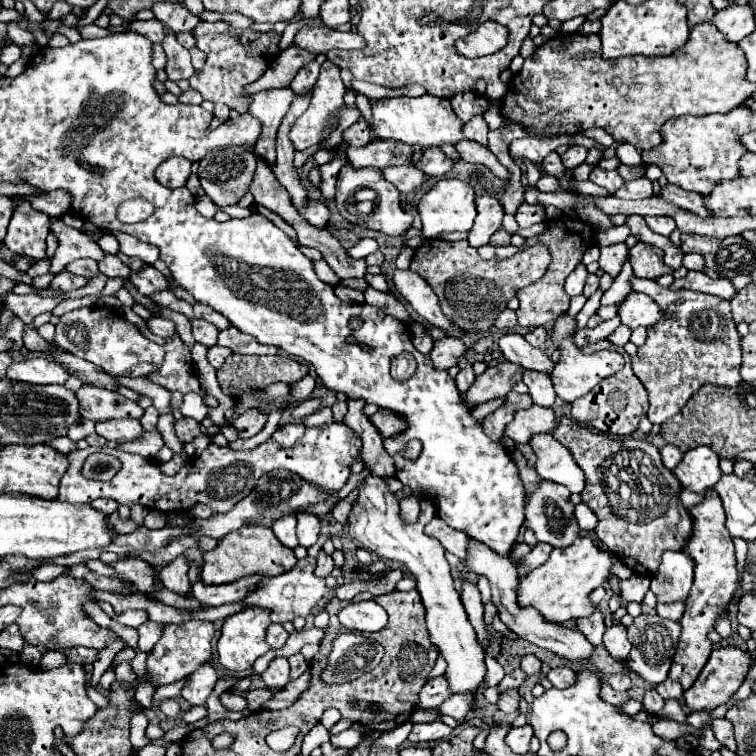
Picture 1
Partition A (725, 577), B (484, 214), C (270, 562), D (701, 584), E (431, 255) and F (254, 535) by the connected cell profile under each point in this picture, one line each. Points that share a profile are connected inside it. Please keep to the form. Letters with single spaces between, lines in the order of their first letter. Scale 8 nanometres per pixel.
A D
B
C F
E

